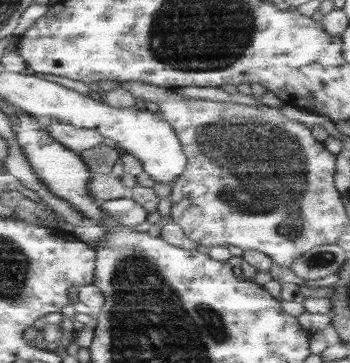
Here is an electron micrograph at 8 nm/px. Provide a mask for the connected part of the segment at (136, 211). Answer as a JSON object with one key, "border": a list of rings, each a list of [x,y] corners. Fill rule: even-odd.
{"border":[[[129,196],[104,201],[101,203],[101,207],[107,216],[120,226],[133,229],[147,222],[149,212]]]}

